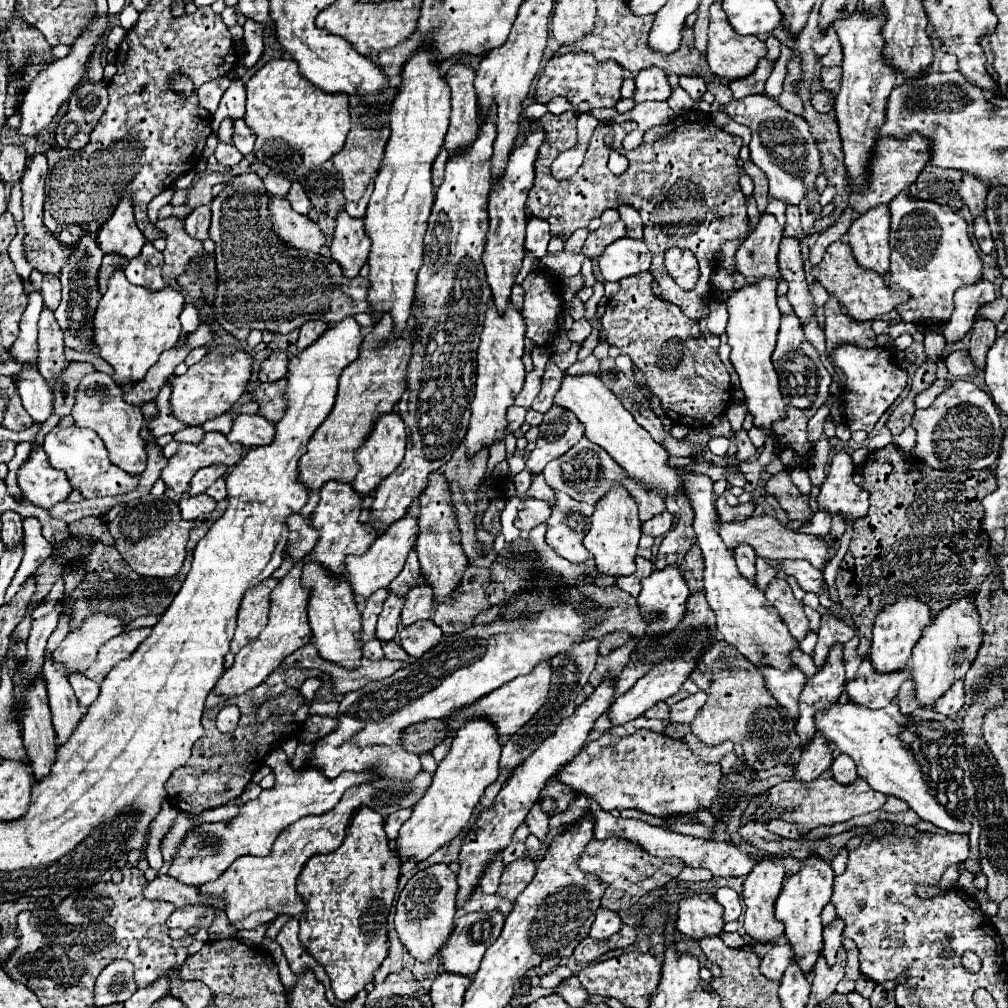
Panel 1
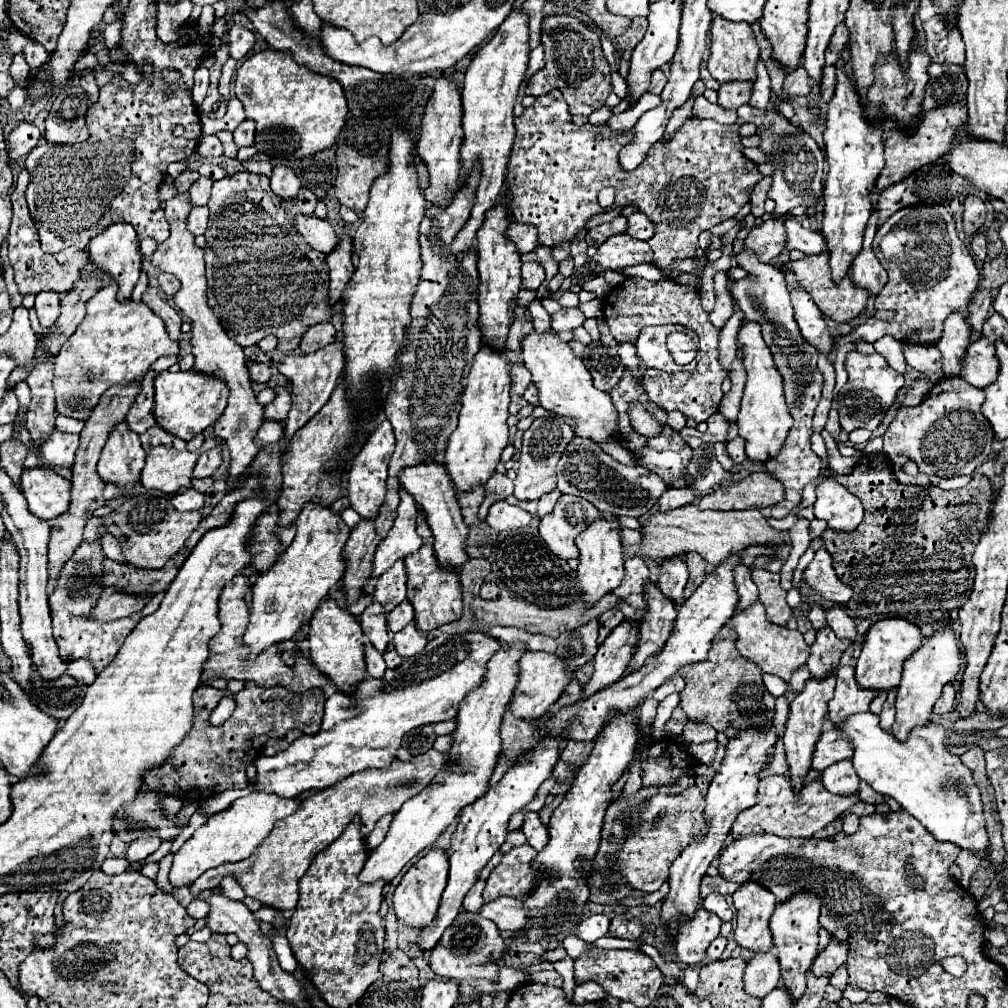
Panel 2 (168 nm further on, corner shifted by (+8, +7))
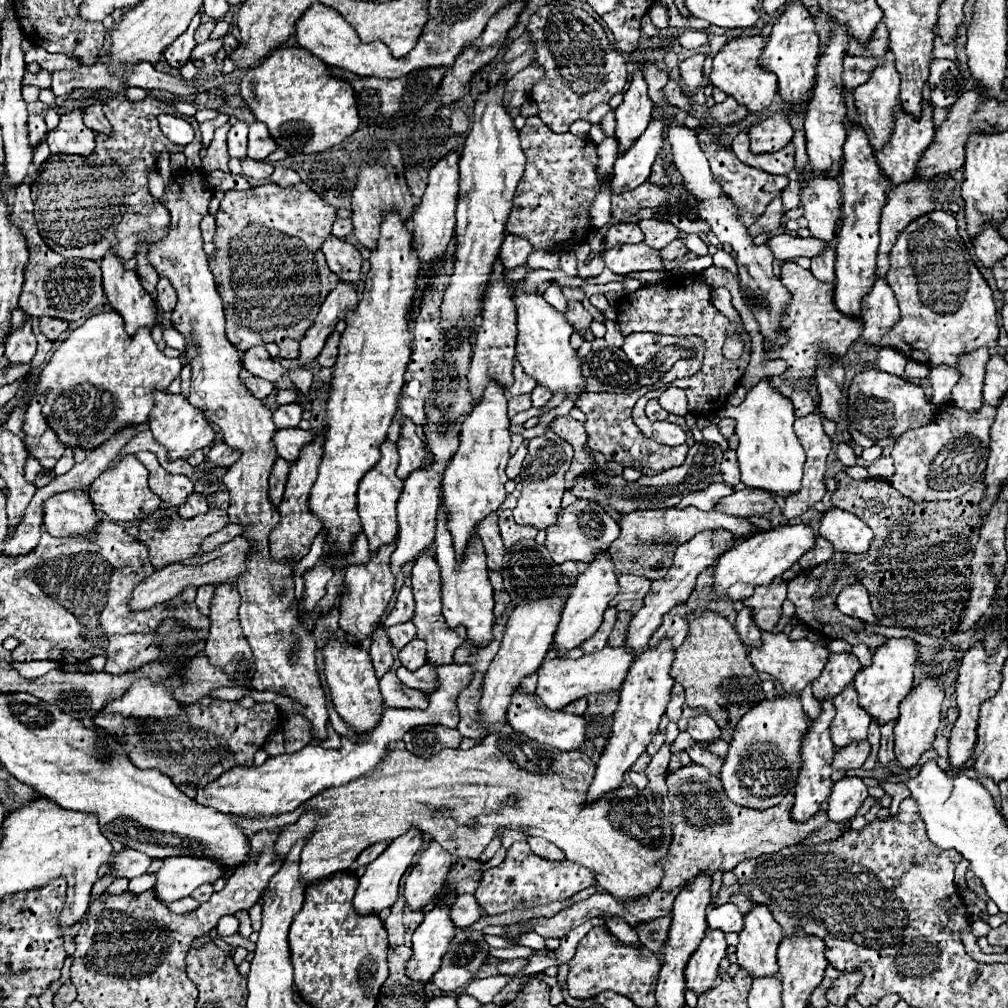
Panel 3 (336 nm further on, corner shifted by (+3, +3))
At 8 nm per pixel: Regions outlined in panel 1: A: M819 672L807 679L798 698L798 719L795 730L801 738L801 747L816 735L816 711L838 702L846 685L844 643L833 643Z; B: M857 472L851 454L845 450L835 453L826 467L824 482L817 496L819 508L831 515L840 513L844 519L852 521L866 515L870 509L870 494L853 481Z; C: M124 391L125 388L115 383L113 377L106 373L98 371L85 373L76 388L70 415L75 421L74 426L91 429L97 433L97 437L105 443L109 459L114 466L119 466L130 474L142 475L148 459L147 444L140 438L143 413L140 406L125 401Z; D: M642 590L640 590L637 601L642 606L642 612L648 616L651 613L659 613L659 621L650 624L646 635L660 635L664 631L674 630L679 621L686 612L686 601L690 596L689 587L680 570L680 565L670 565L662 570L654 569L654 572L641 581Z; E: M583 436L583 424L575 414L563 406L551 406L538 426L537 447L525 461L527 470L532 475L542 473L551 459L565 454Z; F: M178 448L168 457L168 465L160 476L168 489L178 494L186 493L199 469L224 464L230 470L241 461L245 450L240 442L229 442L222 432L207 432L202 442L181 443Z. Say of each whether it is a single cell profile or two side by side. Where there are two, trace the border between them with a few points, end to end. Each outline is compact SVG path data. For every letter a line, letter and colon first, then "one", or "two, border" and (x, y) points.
A: one
B: one
C: one
D: one
E: one
F: one

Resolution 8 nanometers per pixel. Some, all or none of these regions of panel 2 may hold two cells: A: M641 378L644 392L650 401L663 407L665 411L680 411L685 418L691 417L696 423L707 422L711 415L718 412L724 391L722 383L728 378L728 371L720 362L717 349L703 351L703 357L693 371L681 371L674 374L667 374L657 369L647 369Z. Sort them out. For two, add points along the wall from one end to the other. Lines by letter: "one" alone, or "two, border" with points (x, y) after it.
A: one

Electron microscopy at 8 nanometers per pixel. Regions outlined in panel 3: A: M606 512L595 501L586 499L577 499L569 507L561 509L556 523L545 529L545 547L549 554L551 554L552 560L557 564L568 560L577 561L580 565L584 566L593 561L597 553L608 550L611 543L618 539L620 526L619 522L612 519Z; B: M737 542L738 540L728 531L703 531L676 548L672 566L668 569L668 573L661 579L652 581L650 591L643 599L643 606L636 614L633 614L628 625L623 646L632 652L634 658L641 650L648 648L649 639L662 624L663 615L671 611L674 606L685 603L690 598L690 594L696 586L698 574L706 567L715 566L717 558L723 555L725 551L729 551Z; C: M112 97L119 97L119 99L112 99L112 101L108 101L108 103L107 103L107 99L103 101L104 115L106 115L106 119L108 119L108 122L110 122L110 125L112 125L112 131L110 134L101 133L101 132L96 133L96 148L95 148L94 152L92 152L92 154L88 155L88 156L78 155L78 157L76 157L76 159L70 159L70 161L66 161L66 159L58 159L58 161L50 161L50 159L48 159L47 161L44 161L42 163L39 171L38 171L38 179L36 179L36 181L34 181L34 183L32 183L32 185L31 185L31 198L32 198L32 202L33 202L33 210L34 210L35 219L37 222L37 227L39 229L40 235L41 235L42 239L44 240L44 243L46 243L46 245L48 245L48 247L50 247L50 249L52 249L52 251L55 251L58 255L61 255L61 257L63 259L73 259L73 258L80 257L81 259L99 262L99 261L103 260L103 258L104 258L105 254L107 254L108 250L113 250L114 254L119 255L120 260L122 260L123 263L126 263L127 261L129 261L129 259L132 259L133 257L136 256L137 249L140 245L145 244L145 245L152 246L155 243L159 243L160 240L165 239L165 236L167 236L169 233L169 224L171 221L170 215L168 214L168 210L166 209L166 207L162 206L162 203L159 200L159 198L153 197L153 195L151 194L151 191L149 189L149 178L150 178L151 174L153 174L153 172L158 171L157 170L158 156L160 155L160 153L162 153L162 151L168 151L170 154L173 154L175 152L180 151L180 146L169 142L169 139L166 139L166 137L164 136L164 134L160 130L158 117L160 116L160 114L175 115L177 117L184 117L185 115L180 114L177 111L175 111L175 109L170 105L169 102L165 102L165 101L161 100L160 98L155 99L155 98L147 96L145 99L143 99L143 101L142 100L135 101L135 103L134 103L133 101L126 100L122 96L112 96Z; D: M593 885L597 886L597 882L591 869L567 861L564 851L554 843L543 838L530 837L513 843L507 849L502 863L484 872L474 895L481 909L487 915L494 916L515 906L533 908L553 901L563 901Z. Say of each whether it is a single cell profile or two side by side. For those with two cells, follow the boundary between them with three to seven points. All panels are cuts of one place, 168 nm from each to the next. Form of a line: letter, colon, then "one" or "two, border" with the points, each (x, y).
A: one
B: one
C: one
D: two, border (527, 840), (526, 842), (529, 847), (541, 857), (552, 860), (565, 858)

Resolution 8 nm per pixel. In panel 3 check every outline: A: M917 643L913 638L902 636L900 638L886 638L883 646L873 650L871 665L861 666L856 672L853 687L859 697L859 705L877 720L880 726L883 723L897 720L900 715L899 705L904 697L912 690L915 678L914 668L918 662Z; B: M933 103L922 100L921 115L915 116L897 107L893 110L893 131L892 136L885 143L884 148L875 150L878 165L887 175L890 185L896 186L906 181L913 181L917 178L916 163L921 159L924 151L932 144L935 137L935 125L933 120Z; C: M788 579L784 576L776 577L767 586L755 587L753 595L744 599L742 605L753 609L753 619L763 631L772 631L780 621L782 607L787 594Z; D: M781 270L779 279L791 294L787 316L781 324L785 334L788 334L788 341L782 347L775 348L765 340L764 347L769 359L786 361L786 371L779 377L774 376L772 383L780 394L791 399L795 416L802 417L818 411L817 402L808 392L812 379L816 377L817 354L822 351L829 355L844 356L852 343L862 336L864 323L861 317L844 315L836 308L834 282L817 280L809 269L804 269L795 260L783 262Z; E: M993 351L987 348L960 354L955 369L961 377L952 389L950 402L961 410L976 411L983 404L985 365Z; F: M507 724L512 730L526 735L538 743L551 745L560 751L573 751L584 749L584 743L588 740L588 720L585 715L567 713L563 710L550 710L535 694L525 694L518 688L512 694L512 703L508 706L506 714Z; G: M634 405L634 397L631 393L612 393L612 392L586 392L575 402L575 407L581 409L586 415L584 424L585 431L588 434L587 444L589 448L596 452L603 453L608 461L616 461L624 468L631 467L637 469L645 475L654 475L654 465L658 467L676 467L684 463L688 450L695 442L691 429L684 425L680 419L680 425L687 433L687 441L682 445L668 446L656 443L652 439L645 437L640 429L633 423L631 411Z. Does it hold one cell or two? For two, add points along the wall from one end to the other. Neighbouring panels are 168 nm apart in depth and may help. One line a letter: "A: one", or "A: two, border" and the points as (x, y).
A: one
B: one
C: one
D: one
E: one
F: one
G: one

